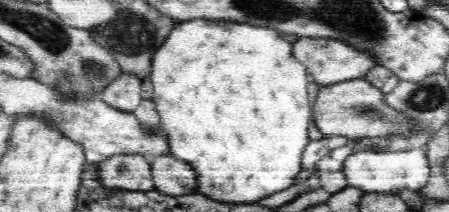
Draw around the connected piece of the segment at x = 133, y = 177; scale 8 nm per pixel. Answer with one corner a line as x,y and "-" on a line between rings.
115,153
98,163
98,173
106,189
132,192
154,190
151,163
137,153

